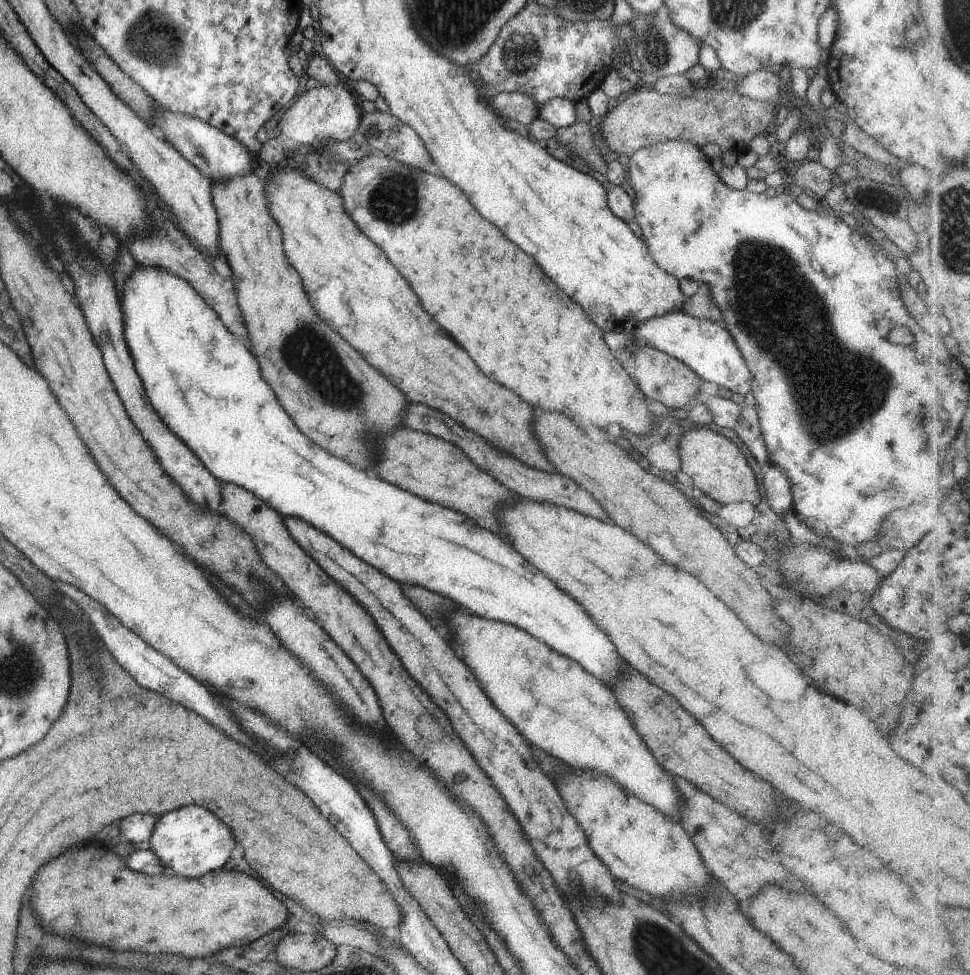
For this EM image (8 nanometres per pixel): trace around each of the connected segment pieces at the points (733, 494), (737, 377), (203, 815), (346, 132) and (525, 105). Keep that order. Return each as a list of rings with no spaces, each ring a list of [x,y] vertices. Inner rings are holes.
[[[707,427],[690,428],[684,432],[679,445],[681,473],[688,476],[692,486],[700,488],[720,504],[750,502],[755,507],[760,502],[758,482],[746,457],[729,438]]]
[[[674,310],[674,312],[668,312],[668,314],[662,314],[662,316],[656,316],[656,318],[642,322],[631,336],[631,345],[616,353],[625,367],[631,367],[629,362],[632,360],[634,350],[640,350],[642,346],[656,347],[658,350],[684,362],[703,380],[724,386],[733,393],[738,392],[738,394],[746,395],[752,388],[753,378],[748,364],[746,364],[737,343],[734,342],[732,334],[728,332],[728,328],[723,323],[699,319],[686,314],[683,310]]]
[[[184,806],[160,816],[149,842],[162,866],[184,878],[200,878],[212,870],[222,869],[234,848],[230,830],[214,814],[198,806]]]
[[[346,83],[324,84],[308,91],[294,102],[281,116],[278,130],[299,146],[317,148],[324,140],[334,138],[337,142],[347,141],[358,132],[362,110],[356,106],[351,88]]]
[[[502,92],[494,93],[490,98],[490,106],[494,112],[500,116],[518,120],[524,123],[524,126],[532,124],[539,118],[539,107],[534,104],[534,98],[530,94],[522,92]]]

